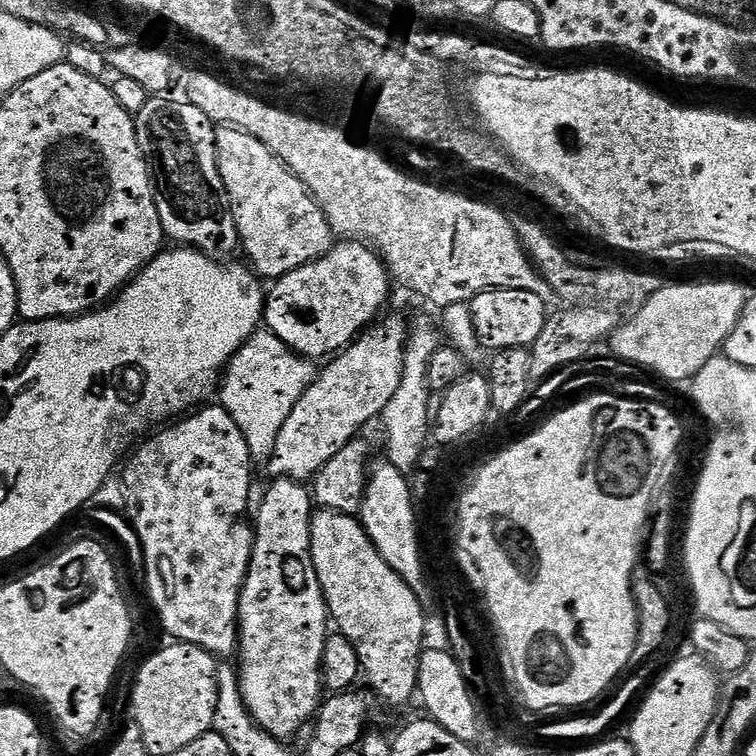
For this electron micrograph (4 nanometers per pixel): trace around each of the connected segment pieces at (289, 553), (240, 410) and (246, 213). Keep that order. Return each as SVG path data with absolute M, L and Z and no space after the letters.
M276 478L271 481L272 485L264 492L264 501L260 504L260 509L254 512L254 535L252 537L252 557L248 573L244 579L244 585L240 591L240 605L238 606L238 673L241 698L248 708L249 715L257 727L265 731L266 734L274 737L281 742L288 742L291 736L296 736L300 731L309 727L310 721L315 717L321 703L322 689L324 688L323 674L323 648L330 635L330 617L328 615L328 604L322 594L322 586L318 582L318 574L314 570L312 561L312 513L314 511L314 496L311 491L308 492L303 483L299 480L286 480Z
M258 330L236 351L222 376L218 389L219 403L238 422L238 430L246 438L252 451L252 459L266 462L272 457L276 439L290 418L290 410L298 406L298 398L306 394L318 375L313 361L291 352L279 338L267 330Z
M217 127L216 157L220 177L232 203L234 222L240 232L239 247L242 252L244 248L245 254L248 255L247 263L257 277L275 282L281 276L290 274L290 270L298 270L298 266L306 266L311 260L317 260L331 250L334 233L328 224L326 214L308 193L305 184L261 140L237 128Z

